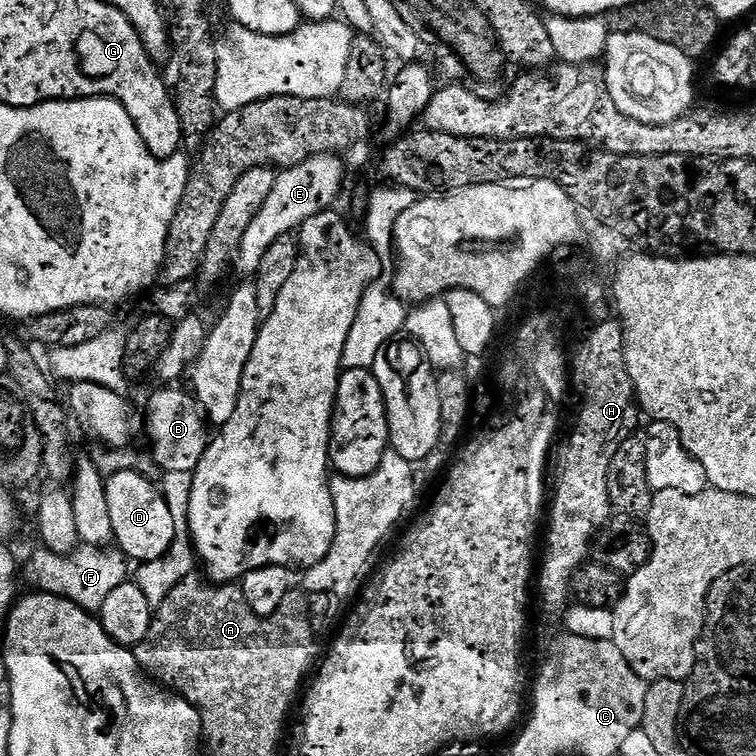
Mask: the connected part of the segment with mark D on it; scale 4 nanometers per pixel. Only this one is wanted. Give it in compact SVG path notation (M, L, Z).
M135 469L115 472L105 479L106 502L109 503L110 522L114 529L113 539L127 559L140 564L160 558L176 537L170 508L166 505L161 489L152 483L149 477Z

